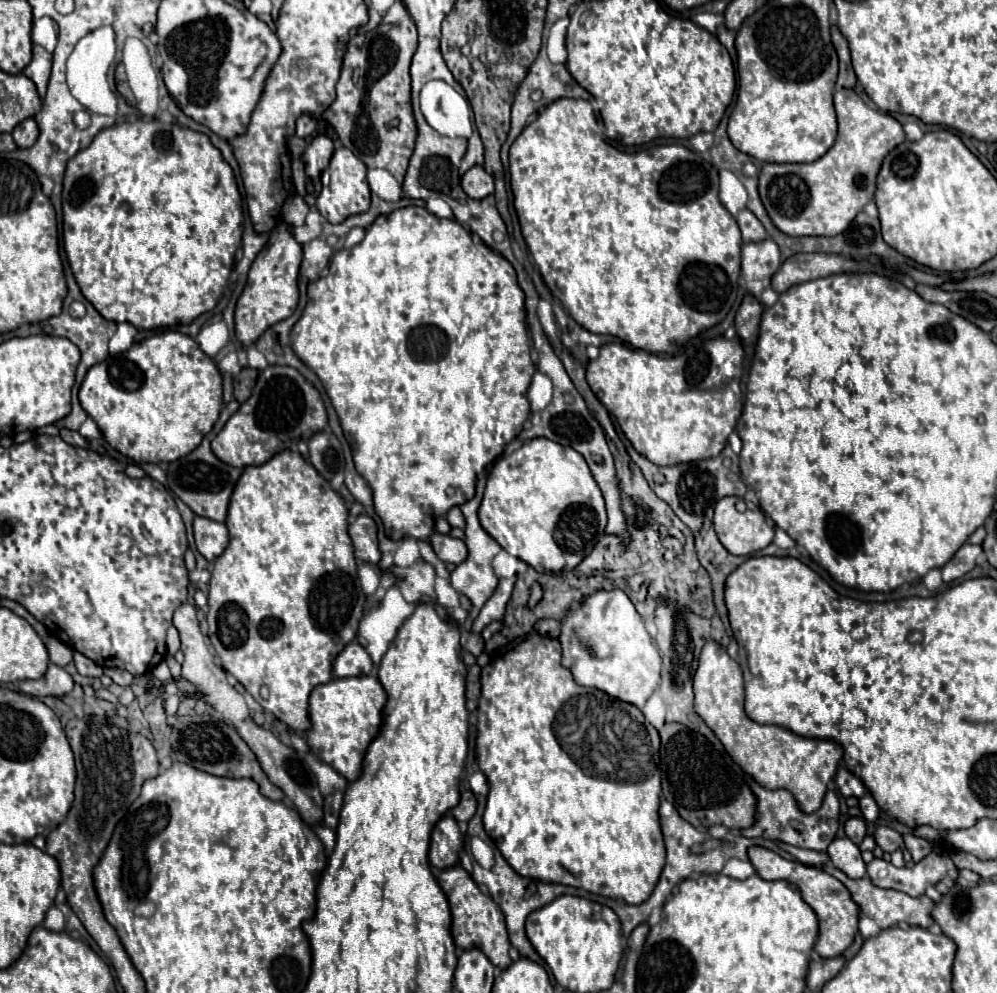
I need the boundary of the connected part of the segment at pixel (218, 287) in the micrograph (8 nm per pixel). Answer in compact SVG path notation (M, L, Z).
M137 119L133 123L113 125L97 133L93 143L87 149L81 149L71 161L65 171L63 181L63 243L65 253L71 265L71 271L81 287L85 299L109 321L113 323L131 323L137 329L159 329L159 327L175 327L175 325L189 325L199 315L211 311L223 289L227 285L229 273L233 269L235 253L241 247L241 233L243 233L243 201L239 195L237 181L233 177L231 167L221 159L221 153L211 145L209 137L177 123L161 123L157 119Z

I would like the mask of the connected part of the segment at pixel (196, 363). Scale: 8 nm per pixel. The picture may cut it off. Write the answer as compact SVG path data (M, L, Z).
M165 331L135 343L129 351L107 357L93 365L79 389L81 407L99 425L105 441L121 455L137 463L177 461L193 451L213 429L223 405L221 373L217 365L199 349L199 345L179 331Z

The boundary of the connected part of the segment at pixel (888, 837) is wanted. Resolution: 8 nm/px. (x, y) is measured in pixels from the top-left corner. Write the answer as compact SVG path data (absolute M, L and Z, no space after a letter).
M877 827L875 829L875 841L887 853L893 853L895 849L903 849L905 847L903 837L897 831L889 829L889 827Z

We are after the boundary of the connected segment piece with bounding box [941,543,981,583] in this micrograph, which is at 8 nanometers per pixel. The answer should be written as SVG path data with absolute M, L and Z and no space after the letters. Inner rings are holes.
M965 543L965 545L953 555L953 559L941 569L943 581L945 581L945 583L951 583L951 581L963 577L965 573L969 573L969 571L975 567L975 559L979 557L979 553L981 553L981 545Z

